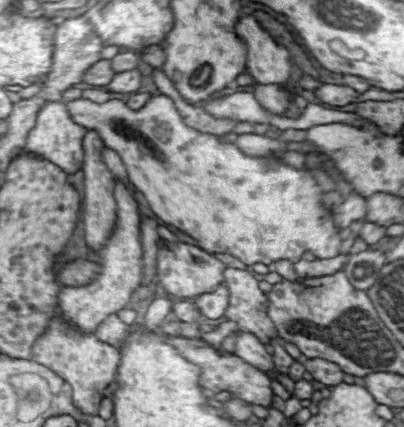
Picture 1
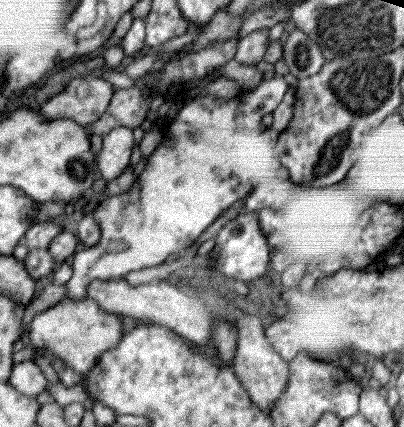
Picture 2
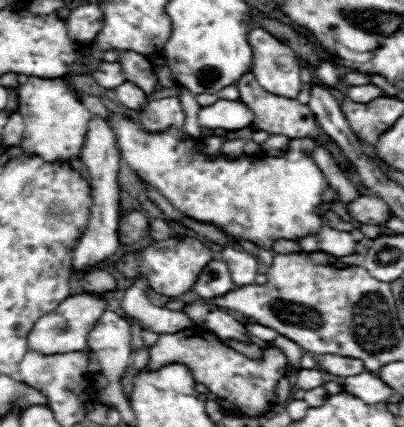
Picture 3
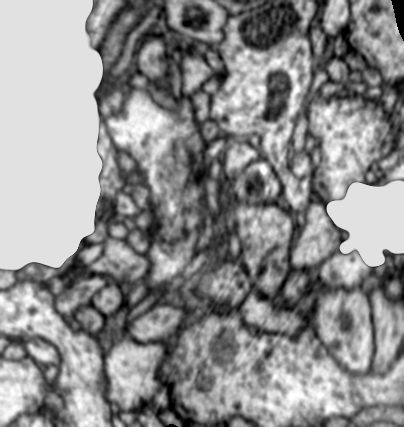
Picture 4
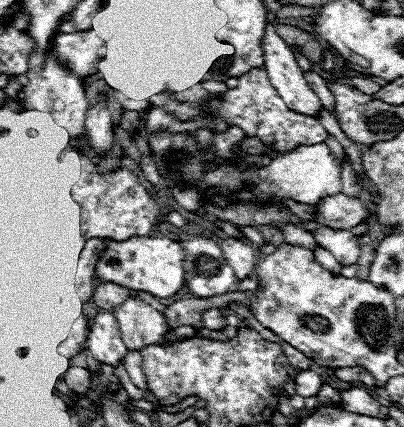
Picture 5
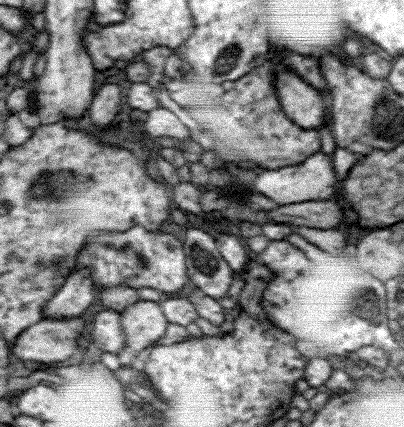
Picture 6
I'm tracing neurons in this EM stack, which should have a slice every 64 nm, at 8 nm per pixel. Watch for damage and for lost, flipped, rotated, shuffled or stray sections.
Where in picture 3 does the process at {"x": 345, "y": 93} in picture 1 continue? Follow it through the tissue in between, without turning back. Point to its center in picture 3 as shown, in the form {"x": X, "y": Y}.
{"x": 365, "y": 94}

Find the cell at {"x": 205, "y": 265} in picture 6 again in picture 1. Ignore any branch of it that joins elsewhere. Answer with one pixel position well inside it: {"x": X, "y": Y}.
{"x": 213, "y": 304}

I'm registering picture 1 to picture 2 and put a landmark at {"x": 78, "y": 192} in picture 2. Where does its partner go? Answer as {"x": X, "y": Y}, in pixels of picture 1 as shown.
{"x": 182, "y": 80}

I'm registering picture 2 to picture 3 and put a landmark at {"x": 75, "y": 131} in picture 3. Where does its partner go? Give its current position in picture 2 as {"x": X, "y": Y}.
{"x": 84, "y": 309}

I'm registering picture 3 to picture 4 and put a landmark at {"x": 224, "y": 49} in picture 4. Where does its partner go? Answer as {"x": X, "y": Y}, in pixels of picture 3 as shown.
{"x": 358, "y": 271}

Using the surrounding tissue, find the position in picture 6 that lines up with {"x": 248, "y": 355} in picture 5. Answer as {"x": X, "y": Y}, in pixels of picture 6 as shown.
{"x": 255, "y": 353}

